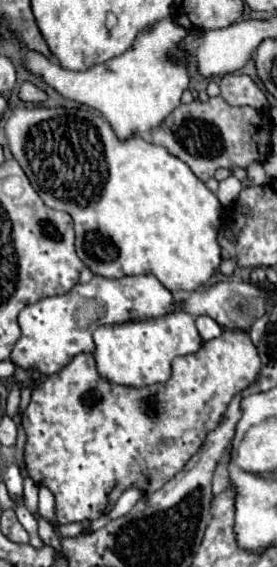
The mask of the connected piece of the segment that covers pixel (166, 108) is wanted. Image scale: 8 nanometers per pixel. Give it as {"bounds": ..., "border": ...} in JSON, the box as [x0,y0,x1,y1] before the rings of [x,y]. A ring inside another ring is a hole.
{"bounds":[25,17,189,139],"border":[[[165,17],[139,33],[127,53],[87,71],[63,69],[35,51],[25,53],[25,65],[33,75],[41,77],[43,83],[53,87],[63,97],[95,107],[111,123],[117,137],[127,139],[133,133],[145,135],[147,131],[159,127],[161,121],[181,103],[181,95],[189,87],[189,71],[187,53],[179,49],[179,43],[187,37],[187,33],[189,29],[177,25],[173,17]]]}

